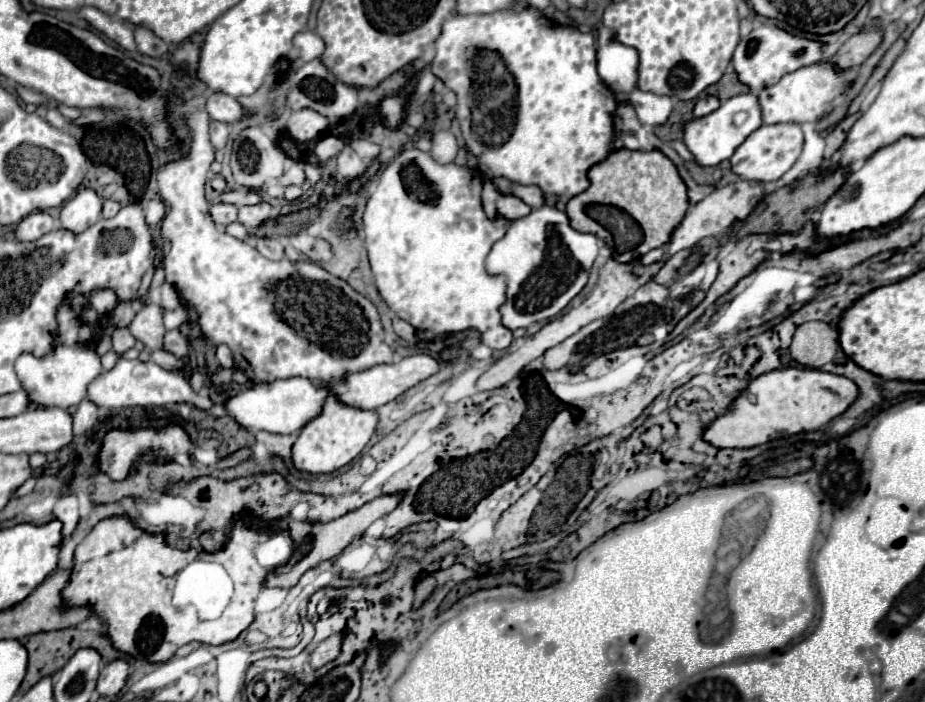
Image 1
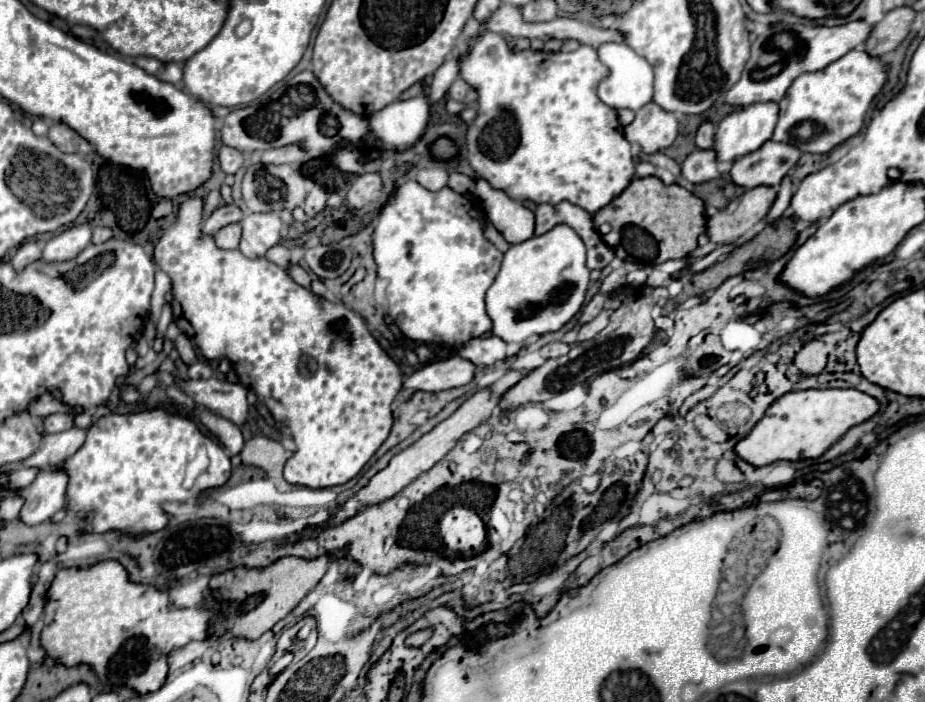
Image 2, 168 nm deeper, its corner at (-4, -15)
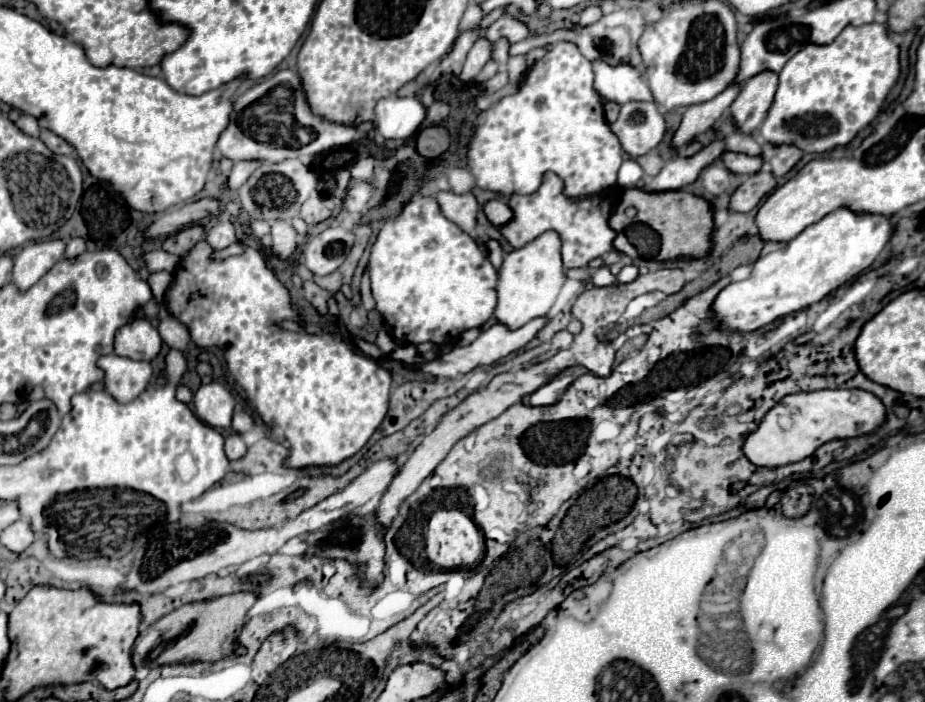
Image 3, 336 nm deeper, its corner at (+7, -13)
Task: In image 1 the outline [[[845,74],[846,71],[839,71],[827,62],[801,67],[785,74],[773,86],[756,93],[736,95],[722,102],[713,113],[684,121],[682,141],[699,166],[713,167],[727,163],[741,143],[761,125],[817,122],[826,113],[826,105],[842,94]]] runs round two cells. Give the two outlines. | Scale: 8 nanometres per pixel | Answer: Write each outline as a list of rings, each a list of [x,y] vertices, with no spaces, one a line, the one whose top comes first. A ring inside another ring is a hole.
[[[827,62],[801,67],[787,73],[777,84],[756,92],[762,122],[767,125],[817,122],[826,113],[826,105],[842,94],[846,71],[839,71]]]
[[[749,92],[744,95],[736,95],[722,102],[719,109],[699,118],[691,118],[682,124],[682,141],[694,157],[694,163],[703,167],[718,166],[727,163],[740,148],[741,143],[764,125],[762,122],[761,107],[755,93]]]

